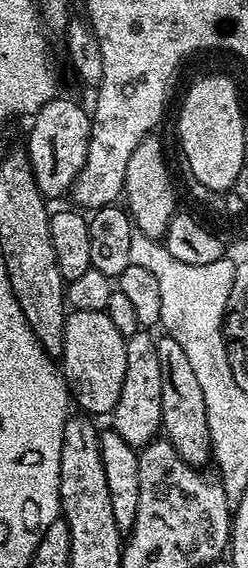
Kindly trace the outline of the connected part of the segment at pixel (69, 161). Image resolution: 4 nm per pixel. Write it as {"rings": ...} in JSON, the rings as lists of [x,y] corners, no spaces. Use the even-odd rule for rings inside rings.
{"rings":[[[57,96],[42,106],[30,122],[31,135],[27,138],[25,153],[31,162],[37,188],[48,200],[59,198],[62,194],[64,197],[77,180],[89,156],[91,114],[83,111],[73,99]]]}

